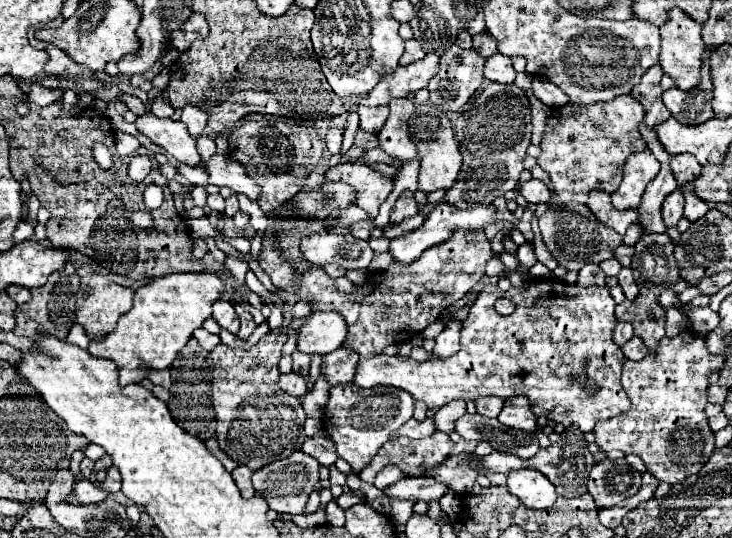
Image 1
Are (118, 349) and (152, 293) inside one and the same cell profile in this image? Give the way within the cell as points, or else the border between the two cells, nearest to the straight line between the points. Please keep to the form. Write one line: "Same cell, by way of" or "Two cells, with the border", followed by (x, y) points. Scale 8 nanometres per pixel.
Same cell, by way of (136, 321)

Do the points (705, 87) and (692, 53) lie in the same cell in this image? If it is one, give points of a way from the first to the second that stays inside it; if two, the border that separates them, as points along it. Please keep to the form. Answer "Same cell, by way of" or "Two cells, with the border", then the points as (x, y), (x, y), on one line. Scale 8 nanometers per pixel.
Two cells, with the border (675, 86), (678, 86), (678, 89), (682, 89), (682, 91), (698, 88), (698, 85), (701, 83), (703, 58), (705, 58), (707, 48)

